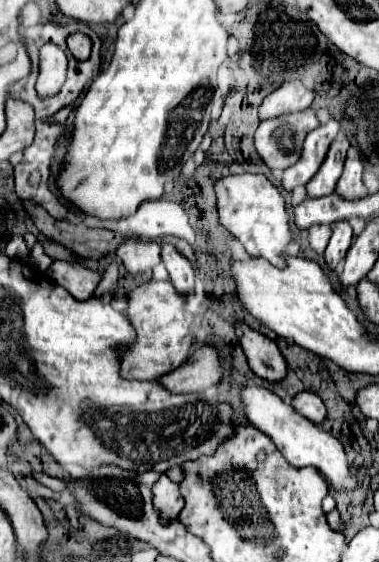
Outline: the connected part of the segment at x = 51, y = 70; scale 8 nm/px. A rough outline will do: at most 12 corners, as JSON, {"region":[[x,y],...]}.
{"region":[[48,44],[40,50],[36,90],[52,96],[66,80],[66,54]]}

